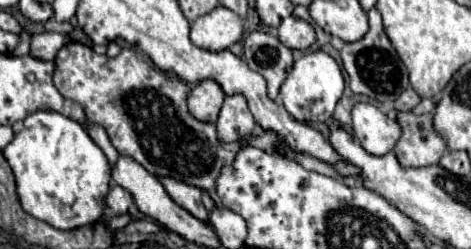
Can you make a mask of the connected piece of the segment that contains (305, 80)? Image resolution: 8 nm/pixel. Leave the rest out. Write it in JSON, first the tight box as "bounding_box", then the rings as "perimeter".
{"bounding_box":[280,49,344,125],"perimeter":[[[320,49],[314,53],[306,53],[298,61],[294,61],[288,79],[280,89],[280,97],[284,101],[286,111],[294,119],[316,125],[316,123],[326,123],[332,117],[338,99],[342,97],[342,91],[344,91],[344,77],[338,63]]]}

